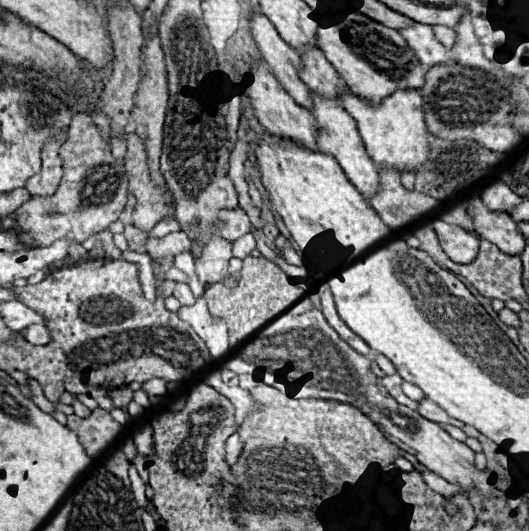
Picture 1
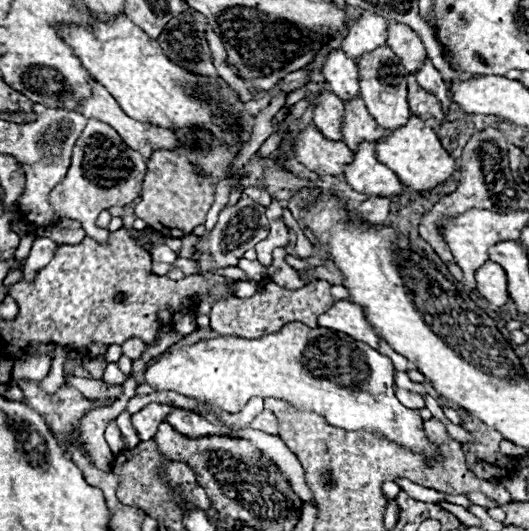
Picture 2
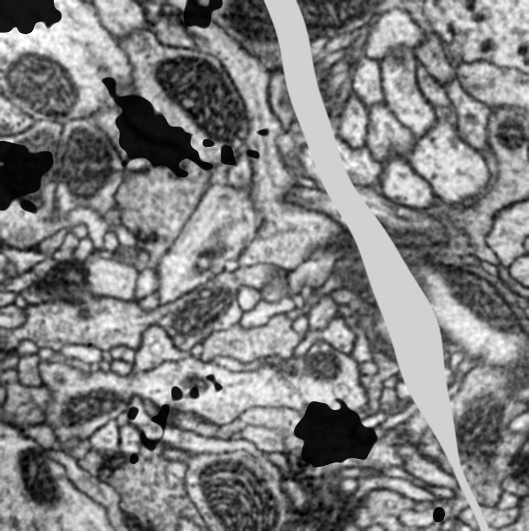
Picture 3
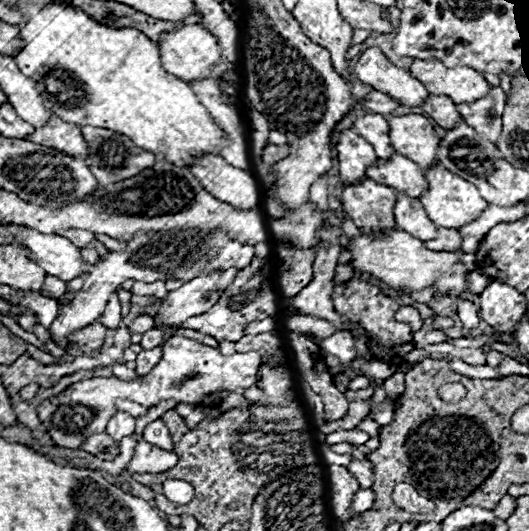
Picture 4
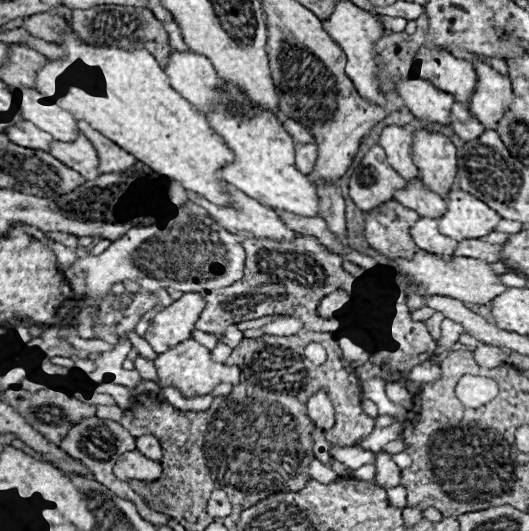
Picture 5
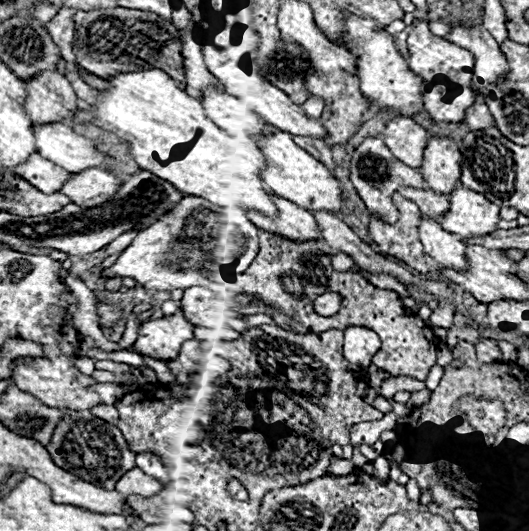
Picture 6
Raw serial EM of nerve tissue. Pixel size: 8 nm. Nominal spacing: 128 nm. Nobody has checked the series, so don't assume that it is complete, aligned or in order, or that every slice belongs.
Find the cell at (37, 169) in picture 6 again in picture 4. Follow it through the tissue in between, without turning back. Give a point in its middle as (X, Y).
(5, 122)

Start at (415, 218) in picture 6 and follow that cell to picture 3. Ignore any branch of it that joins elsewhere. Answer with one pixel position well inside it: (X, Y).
(355, 165)

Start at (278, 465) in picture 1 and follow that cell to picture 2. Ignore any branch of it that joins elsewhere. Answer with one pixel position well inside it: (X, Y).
(345, 469)

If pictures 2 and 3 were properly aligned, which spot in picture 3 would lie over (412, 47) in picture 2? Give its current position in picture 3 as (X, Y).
(427, 34)

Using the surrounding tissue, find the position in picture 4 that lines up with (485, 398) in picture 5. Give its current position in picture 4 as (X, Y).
(466, 403)

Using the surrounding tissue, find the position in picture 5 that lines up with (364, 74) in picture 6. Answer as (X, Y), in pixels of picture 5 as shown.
(366, 87)

